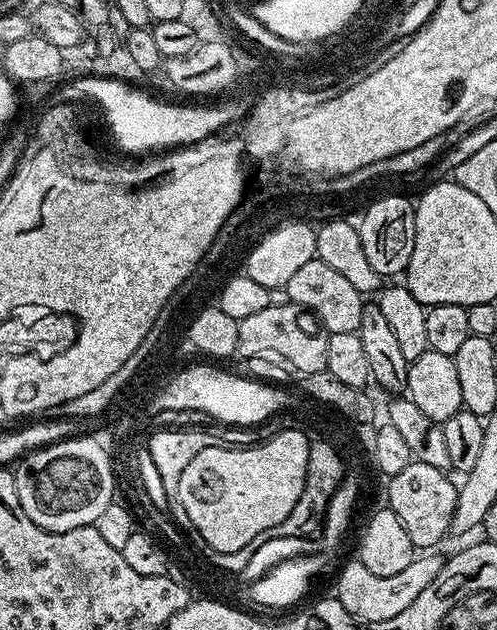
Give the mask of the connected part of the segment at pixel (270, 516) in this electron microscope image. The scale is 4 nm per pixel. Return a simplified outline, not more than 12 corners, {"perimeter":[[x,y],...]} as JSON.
{"perimeter":[[308,433],[200,452],[179,475],[189,524],[239,551],[291,515]]}

